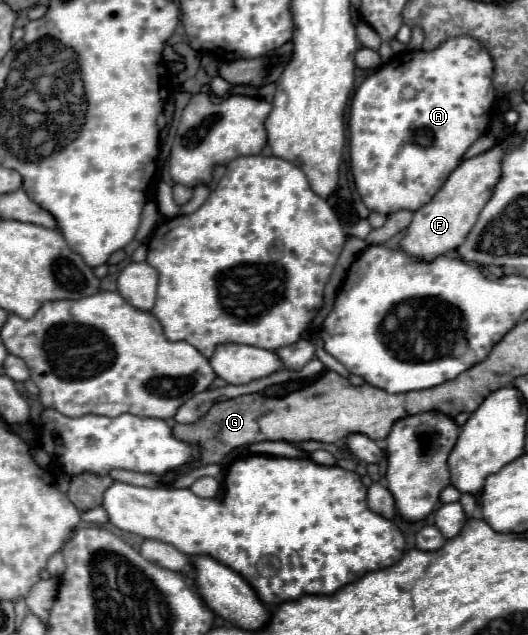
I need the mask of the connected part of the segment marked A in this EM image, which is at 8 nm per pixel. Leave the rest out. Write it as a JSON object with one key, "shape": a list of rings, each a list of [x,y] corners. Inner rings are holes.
{"shape":[[[456,36],[430,52],[404,52],[404,58],[384,64],[360,84],[352,98],[348,118],[350,162],[356,190],[370,212],[384,216],[398,210],[416,212],[434,198],[466,150],[490,124],[494,104],[492,74],[494,60],[490,52],[476,38]]]}

